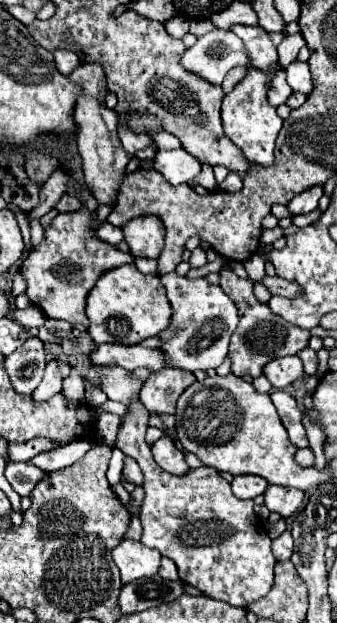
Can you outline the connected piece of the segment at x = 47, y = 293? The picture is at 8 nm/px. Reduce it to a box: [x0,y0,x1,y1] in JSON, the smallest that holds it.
[17,196,135,326]

